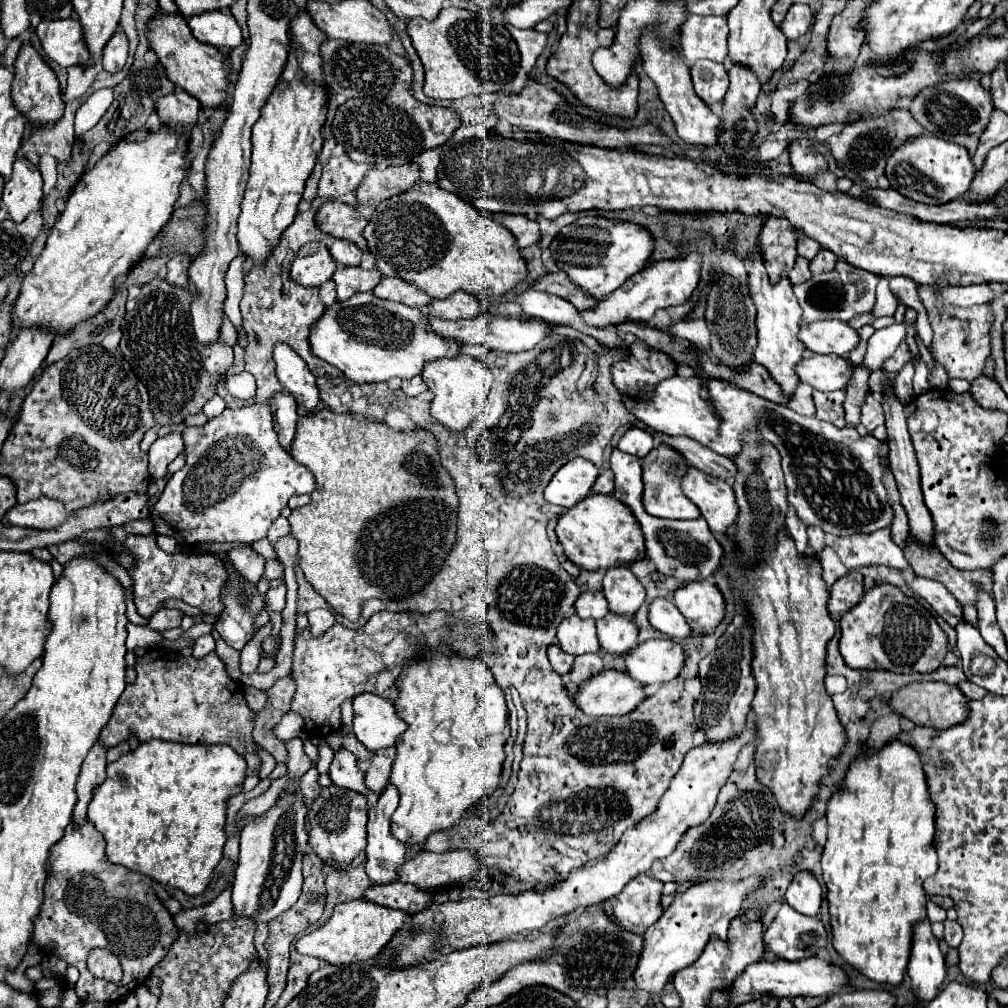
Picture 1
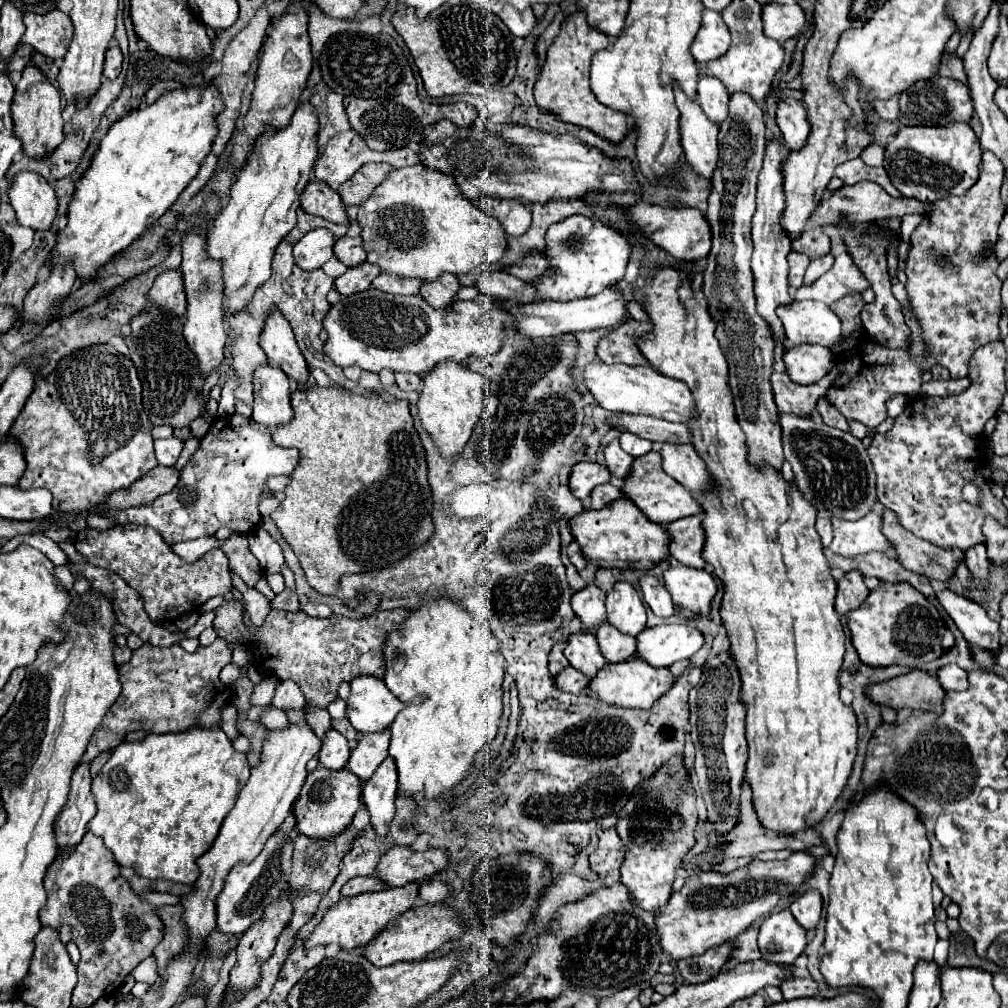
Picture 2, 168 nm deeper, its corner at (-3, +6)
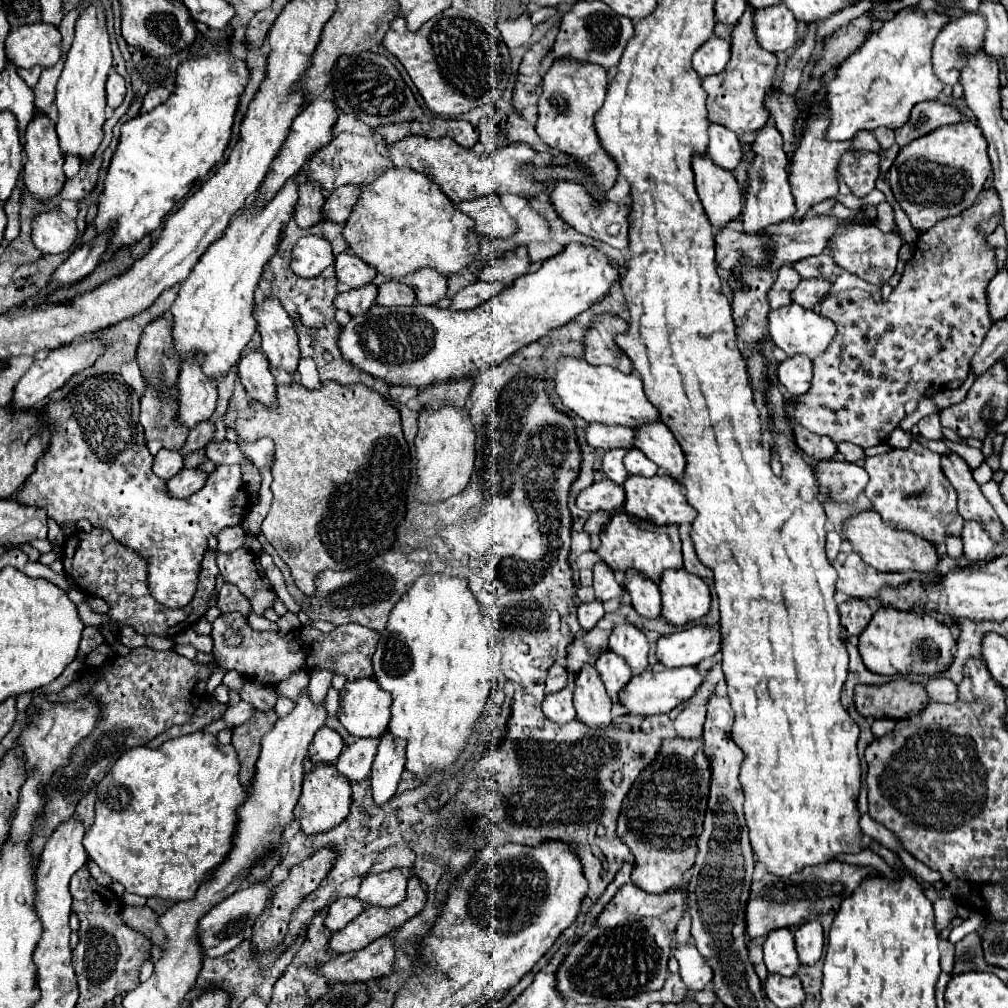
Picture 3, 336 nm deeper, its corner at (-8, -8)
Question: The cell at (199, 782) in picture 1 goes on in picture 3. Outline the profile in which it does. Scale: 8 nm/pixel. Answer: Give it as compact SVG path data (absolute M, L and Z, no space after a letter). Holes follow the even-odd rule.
M195 731L165 741L157 749L129 749L97 785L95 821L85 833L83 847L91 861L119 881L129 893L189 901L205 875L229 853L237 823L237 807L243 801L245 789L239 783L237 753L233 747L219 745L217 737L211 733Z

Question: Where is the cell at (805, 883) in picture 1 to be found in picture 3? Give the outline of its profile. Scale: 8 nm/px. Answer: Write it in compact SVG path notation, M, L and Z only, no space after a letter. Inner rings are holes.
M813 919L799 925L795 929L795 945L797 945L797 953L803 965L817 963L823 955L823 945L825 945L821 923Z

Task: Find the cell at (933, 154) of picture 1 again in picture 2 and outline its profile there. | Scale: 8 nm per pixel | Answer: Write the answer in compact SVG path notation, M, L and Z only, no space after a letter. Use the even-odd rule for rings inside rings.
M948 121L948 125L934 125L934 127L902 127L894 139L886 145L884 155L884 169L892 181L892 185L904 195L918 199L922 203L934 203L944 197L952 195L964 195L976 181L980 173L980 159L982 149L976 133L968 123L960 121Z

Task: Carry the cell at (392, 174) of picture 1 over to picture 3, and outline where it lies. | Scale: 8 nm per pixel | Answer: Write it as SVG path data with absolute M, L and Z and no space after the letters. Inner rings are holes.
M361 185L339 187L337 191L333 191L327 197L327 201L323 205L323 217L333 223L347 223L359 197L361 197Z

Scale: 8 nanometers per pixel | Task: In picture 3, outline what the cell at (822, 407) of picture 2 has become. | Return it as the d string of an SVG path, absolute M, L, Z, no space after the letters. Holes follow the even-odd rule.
M837 443L837 449L839 449L839 453L841 453L847 461L853 461L853 463L865 457L865 455L863 455L863 449L857 447L857 445L853 445L853 443Z

